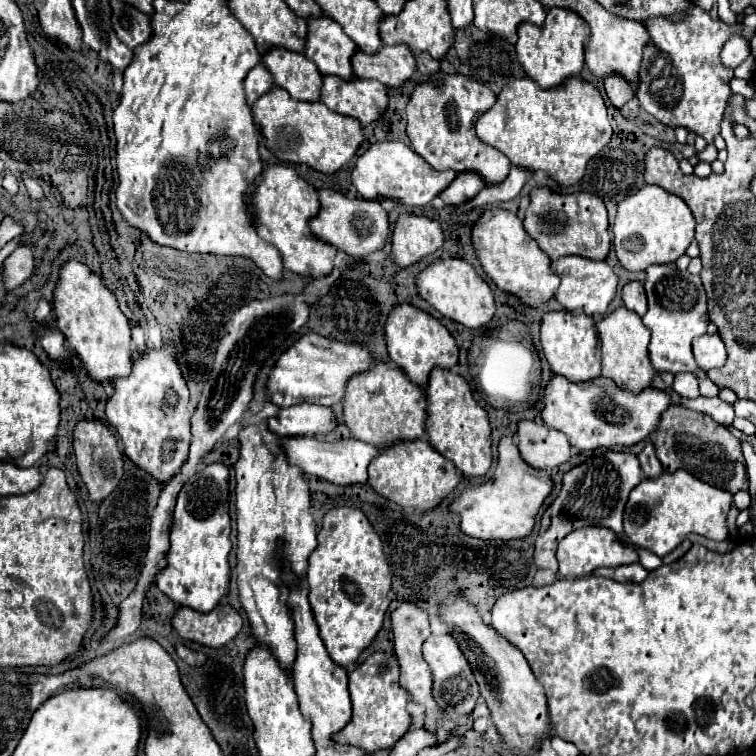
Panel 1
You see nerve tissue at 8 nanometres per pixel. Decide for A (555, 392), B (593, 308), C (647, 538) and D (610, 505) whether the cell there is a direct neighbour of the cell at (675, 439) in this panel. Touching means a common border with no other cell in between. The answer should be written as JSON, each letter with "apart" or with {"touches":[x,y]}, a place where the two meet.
{"A":{"touches":[660,418]},"B":"apart","C":{"touches":[700,479]},"D":"apart"}

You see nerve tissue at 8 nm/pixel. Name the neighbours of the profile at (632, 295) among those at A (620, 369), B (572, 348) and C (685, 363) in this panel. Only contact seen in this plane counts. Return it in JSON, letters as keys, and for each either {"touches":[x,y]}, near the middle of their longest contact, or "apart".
{"A":{"touches":[632,310]},"B":"apart","C":{"touches":[646,299]}}

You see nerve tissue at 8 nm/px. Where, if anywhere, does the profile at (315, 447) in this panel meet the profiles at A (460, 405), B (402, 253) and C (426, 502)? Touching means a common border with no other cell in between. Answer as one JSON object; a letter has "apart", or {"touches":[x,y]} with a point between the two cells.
{"A":"apart","B":"apart","C":{"touches":[369,463]}}

